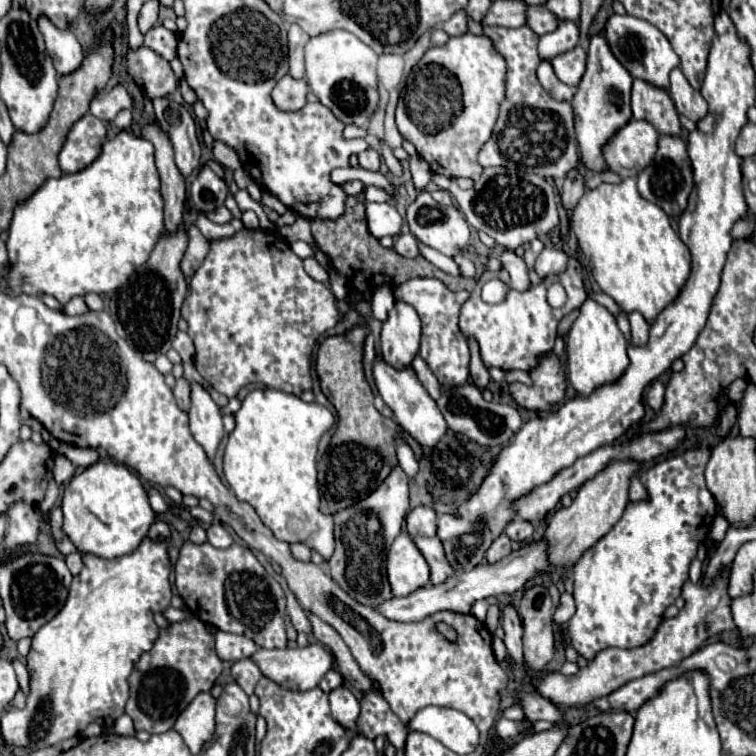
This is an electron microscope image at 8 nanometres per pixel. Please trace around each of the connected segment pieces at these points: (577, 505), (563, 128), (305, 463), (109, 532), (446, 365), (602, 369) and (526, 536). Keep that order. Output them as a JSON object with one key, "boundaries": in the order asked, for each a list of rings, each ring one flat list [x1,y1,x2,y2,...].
{"boundaries":[[[627,461,627,463,611,463,605,467,593,481,587,481,577,491,577,497,573,499,571,507,561,507,549,521,545,531,545,545,547,545,547,563,553,571,573,567,581,555,593,547,623,515,625,505,629,501,627,489,629,489,629,477,639,469,639,463]],[[485,27,483,31,493,39,497,51,507,61,507,77,499,119,491,139,479,151,479,165,503,165,507,169,521,169,541,177,563,179,579,161,573,107,571,103,557,101,545,93,535,77,535,69,541,63,537,55,537,33,533,33,529,27]],[[275,389,251,391,241,409,235,413,235,431,229,435,223,469,229,487,239,501,249,503,263,525,267,525,273,535,285,543,305,543,307,547,329,559,333,553,333,517,319,511,319,487,317,487,317,445,321,435,333,425,333,415,327,407,317,403,303,403,297,395,281,393]],[[97,461,75,475,63,491,63,531,81,555,91,553,103,559,115,559,131,553,147,535,155,513,149,507,147,493,139,477,117,461]],[[415,277,393,289,395,299,413,305,415,311,419,313,423,323,419,355,427,361,427,365,431,367,431,371,445,389,463,385,469,379,469,347,467,347,467,339,461,335,457,327,459,309,465,303,467,293,466,290,460,292,463,293,449,291,447,285,435,277]],[[593,297,585,299,579,309,579,317,575,319,565,341,567,351,567,377,577,393,589,395,599,385,615,381,629,365,627,357,627,341,617,327,617,319,603,305,599,305]],[[515,519,513,523,507,525,505,529,505,535,511,539,511,541,517,541,517,543,527,543,531,541,531,535,533,535,533,525,525,519]]]}

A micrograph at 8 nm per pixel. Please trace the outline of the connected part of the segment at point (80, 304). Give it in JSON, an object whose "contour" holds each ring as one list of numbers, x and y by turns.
{"contour":[[75,297,73,301,69,301,69,305,63,305,63,311,67,315,83,315,89,311,89,307,85,305,85,301,81,297]]}

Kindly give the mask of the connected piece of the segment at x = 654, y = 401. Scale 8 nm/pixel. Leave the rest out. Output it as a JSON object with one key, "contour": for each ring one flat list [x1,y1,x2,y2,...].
{"contour":[[653,381,649,385,649,389,647,389,647,397,645,399,647,399,647,405,651,409,659,411,663,407,663,403,665,403,665,385,661,381]]}

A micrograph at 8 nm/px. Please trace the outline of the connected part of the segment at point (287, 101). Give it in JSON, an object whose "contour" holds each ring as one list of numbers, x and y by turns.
{"contour":[[285,75,273,89,271,97,279,111,299,111,305,107,305,95,307,95,307,83,295,81,291,75]]}

